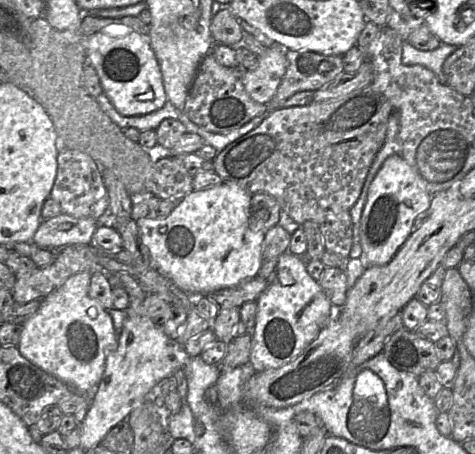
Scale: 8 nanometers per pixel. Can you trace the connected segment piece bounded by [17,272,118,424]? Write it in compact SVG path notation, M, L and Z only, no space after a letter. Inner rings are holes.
M79 272L42 299L38 311L23 325L17 349L28 361L88 398L75 413L80 424L85 419L90 398L102 379L107 356L117 349L118 335L111 316L89 296L91 273Z

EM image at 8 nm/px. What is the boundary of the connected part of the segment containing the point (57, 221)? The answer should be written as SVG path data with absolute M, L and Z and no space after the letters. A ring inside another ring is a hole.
M66 214L43 220L32 243L41 249L62 249L73 244L91 244L98 220L76 218Z

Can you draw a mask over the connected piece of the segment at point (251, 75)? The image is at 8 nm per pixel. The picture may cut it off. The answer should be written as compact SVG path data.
M284 46L268 48L265 55L258 56L258 64L253 69L244 70L243 85L250 98L267 105L275 95L287 70L288 62Z

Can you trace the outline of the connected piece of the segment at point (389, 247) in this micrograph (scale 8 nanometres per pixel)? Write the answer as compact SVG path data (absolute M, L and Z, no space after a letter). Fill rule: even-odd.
M401 154L391 155L383 162L369 187L360 220L362 258L366 265L390 262L414 231L416 217L428 211L431 198Z

